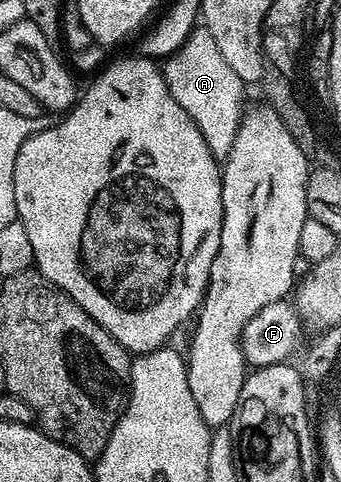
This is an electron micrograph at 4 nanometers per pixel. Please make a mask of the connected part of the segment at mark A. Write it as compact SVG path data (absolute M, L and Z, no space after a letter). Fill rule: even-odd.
M203 27L193 29L183 44L171 56L164 58L163 72L175 103L179 103L179 107L191 115L203 139L207 139L207 147L214 157L225 158L235 143L239 123L247 109L246 86L239 75L235 75L235 69L227 63L227 59L223 59L211 31Z

